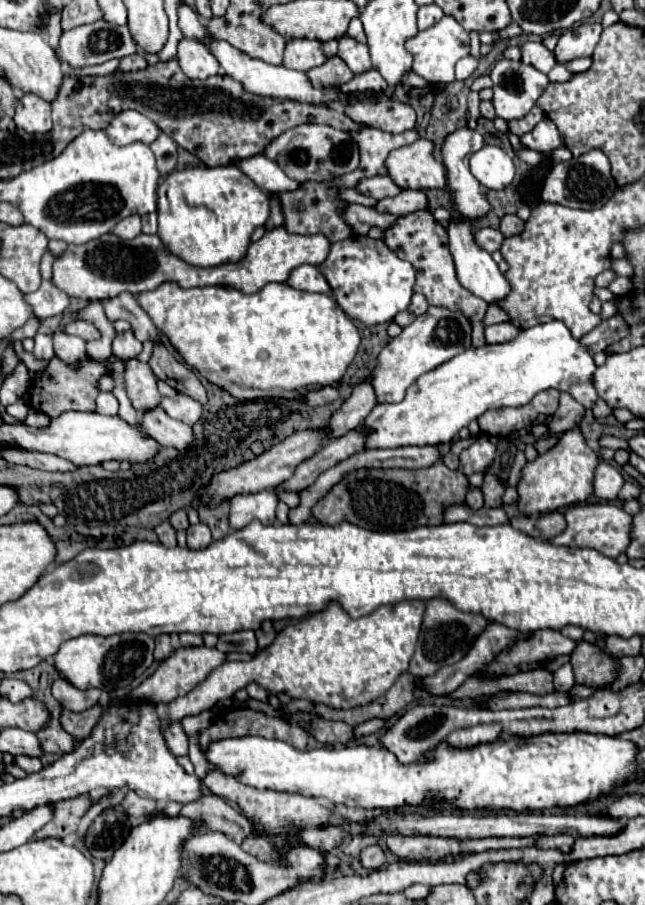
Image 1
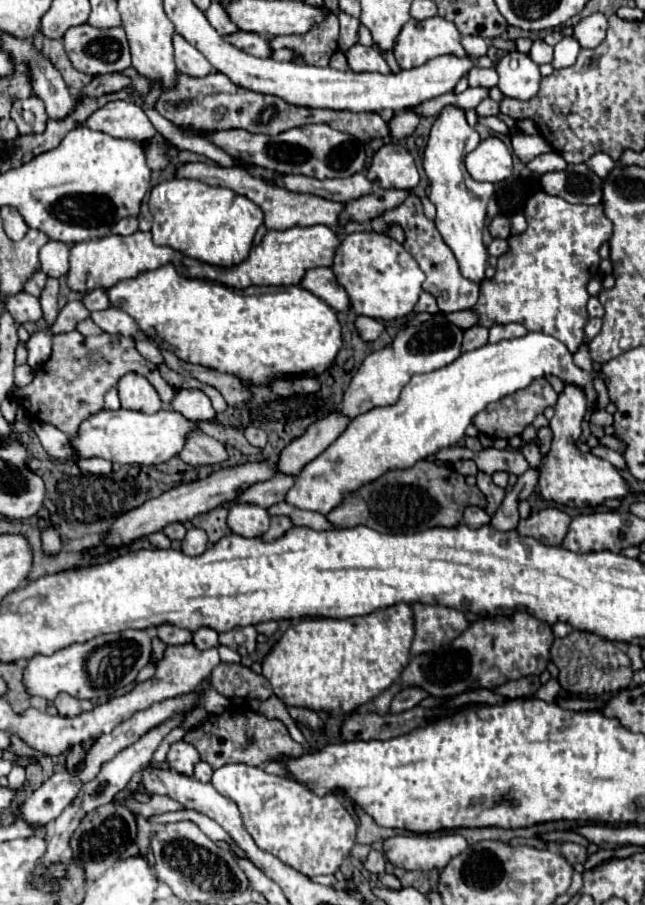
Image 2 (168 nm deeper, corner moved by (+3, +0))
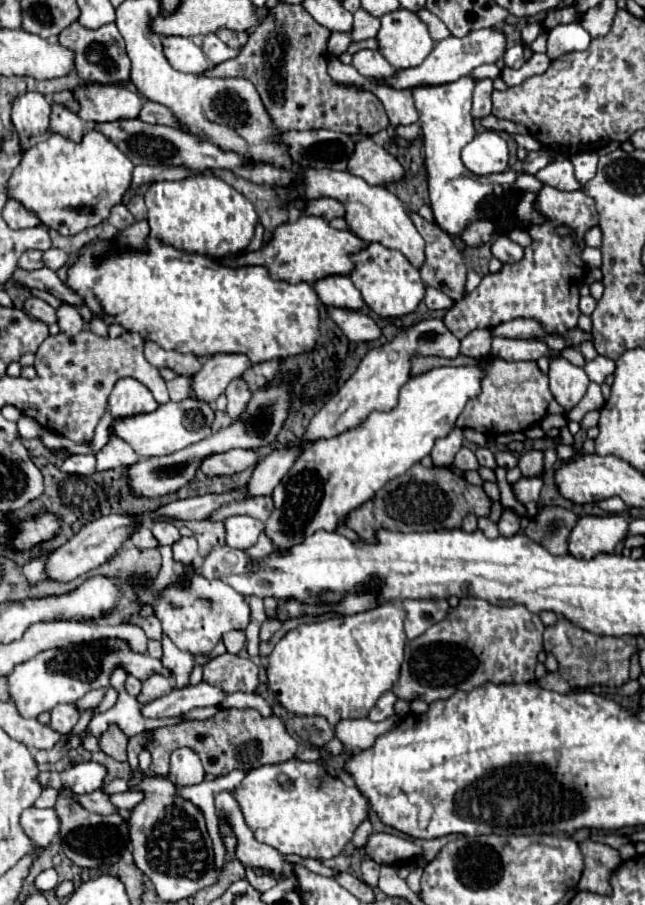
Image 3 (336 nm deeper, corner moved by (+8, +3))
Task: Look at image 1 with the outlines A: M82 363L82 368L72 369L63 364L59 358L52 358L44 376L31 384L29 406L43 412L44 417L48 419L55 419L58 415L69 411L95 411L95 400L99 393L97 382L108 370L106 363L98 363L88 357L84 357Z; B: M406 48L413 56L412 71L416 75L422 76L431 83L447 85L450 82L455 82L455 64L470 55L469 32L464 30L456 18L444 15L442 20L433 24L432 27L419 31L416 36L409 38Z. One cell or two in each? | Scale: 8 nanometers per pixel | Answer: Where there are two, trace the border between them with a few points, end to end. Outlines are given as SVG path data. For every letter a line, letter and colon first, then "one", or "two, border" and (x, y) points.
A: one
B: one

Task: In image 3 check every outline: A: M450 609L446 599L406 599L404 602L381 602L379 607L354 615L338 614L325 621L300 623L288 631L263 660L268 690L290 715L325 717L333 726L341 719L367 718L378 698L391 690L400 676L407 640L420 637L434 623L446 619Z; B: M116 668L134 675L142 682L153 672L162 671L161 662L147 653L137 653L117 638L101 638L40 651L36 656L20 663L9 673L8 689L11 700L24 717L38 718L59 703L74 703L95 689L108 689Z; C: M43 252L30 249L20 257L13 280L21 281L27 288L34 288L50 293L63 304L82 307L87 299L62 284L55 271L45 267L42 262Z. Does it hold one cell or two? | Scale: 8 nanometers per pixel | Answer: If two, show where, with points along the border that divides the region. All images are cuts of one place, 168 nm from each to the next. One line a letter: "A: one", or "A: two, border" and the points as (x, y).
A: two, border (401, 602), (401, 606), (405, 611), (403, 629), (407, 639)
B: one
C: two, border (44, 266), (30, 271), (17, 269)

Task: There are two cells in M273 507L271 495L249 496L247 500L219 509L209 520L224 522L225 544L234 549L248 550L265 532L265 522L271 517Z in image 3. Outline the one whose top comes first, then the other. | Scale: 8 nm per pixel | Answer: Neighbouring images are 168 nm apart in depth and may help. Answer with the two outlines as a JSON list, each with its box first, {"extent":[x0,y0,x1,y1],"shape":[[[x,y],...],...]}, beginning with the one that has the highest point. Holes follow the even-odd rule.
[{"extent":[209,495,273,522],"shape":[[[271,495],[252,497],[235,504],[228,504],[225,508],[209,518],[211,521],[224,521],[225,518],[234,515],[254,517],[254,519],[266,522],[271,517],[273,510],[273,498]]]},{"extent":[225,515,265,550],"shape":[[[234,515],[225,518],[225,544],[234,549],[248,550],[258,542],[258,537],[265,532],[265,522],[254,517]]]}]

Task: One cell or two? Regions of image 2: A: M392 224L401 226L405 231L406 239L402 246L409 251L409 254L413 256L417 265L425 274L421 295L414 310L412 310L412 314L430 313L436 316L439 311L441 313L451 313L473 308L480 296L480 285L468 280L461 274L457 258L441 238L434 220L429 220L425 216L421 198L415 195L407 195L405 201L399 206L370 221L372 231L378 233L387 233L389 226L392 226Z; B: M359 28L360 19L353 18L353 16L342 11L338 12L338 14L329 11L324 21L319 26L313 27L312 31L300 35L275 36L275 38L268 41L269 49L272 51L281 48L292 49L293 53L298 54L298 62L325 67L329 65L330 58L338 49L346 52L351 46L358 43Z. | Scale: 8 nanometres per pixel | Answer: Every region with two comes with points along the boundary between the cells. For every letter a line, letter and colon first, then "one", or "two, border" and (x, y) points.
A: two, border (422, 291), (428, 291), (432, 295), (440, 310)
B: two, border (337, 14), (339, 22), (337, 43), (339, 48)

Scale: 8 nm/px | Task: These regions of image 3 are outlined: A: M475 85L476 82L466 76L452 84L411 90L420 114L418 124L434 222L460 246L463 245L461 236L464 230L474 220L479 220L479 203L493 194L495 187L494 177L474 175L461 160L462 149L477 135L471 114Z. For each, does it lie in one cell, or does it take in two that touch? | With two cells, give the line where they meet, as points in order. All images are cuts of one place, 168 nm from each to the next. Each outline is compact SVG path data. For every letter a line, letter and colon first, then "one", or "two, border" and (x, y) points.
A: one

